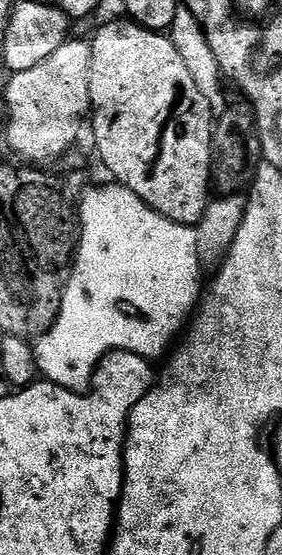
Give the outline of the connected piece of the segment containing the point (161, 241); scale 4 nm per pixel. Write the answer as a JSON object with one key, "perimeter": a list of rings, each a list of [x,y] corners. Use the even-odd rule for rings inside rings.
{"perimeter":[[[121,184],[91,192],[85,200],[84,218],[85,242],[77,277],[65,288],[56,322],[36,341],[34,349],[40,375],[48,383],[78,394],[92,387],[93,374],[108,352],[135,353],[148,360],[164,357],[170,351],[169,344],[176,338],[177,331],[186,327],[203,296],[203,267],[196,253],[196,234],[192,227],[160,216]]]}

